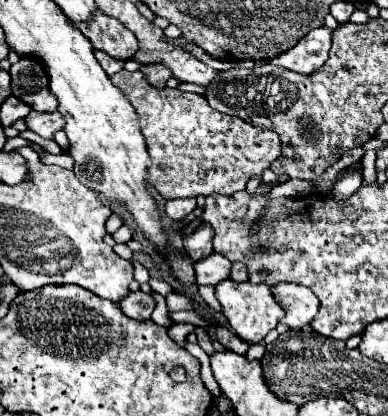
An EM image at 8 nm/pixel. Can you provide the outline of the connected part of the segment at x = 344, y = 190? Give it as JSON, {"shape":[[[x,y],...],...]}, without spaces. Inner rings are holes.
{"shape":[[[359,166],[359,172],[353,172],[353,174],[343,176],[343,178],[331,188],[331,198],[337,198],[337,202],[343,200],[343,198],[349,198],[359,186],[361,186],[361,166]]]}

